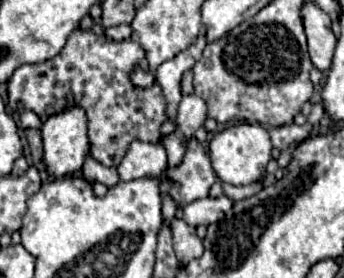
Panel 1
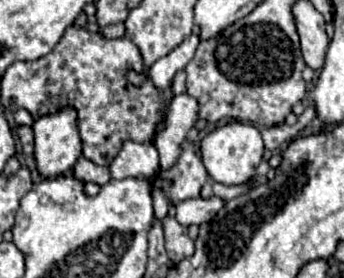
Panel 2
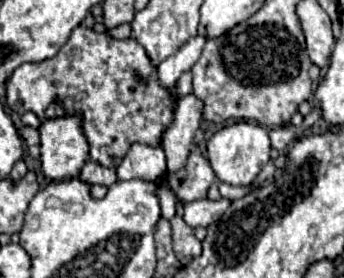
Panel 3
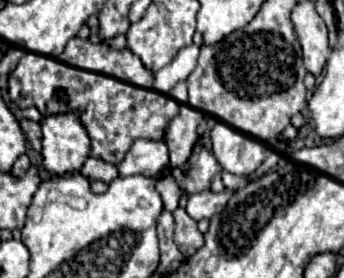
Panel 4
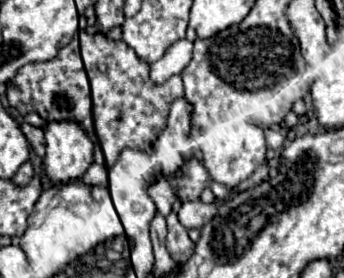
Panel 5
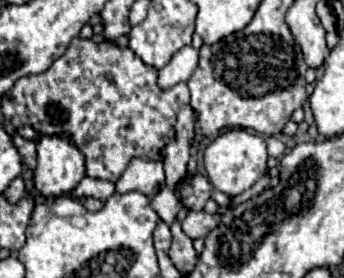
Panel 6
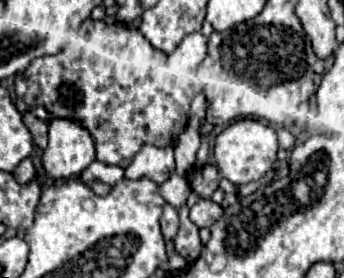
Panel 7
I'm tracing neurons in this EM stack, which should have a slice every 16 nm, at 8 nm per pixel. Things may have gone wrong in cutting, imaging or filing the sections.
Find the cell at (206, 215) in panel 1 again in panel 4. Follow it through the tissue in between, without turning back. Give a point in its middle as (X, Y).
(206, 204)

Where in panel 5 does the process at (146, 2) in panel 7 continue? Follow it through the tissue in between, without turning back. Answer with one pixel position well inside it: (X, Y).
(132, 4)

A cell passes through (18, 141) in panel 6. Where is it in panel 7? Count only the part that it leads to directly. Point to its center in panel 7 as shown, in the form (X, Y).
(39, 128)

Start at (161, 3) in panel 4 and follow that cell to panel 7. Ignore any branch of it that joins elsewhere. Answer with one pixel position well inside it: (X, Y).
(182, 8)

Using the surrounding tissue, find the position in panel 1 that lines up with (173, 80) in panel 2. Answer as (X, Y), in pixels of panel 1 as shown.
(180, 81)

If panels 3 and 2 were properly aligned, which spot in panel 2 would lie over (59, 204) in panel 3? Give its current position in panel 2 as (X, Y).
(51, 202)

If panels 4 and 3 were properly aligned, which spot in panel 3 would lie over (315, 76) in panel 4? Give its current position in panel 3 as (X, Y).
(319, 66)

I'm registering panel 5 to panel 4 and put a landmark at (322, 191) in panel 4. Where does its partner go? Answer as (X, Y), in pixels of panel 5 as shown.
(316, 201)

